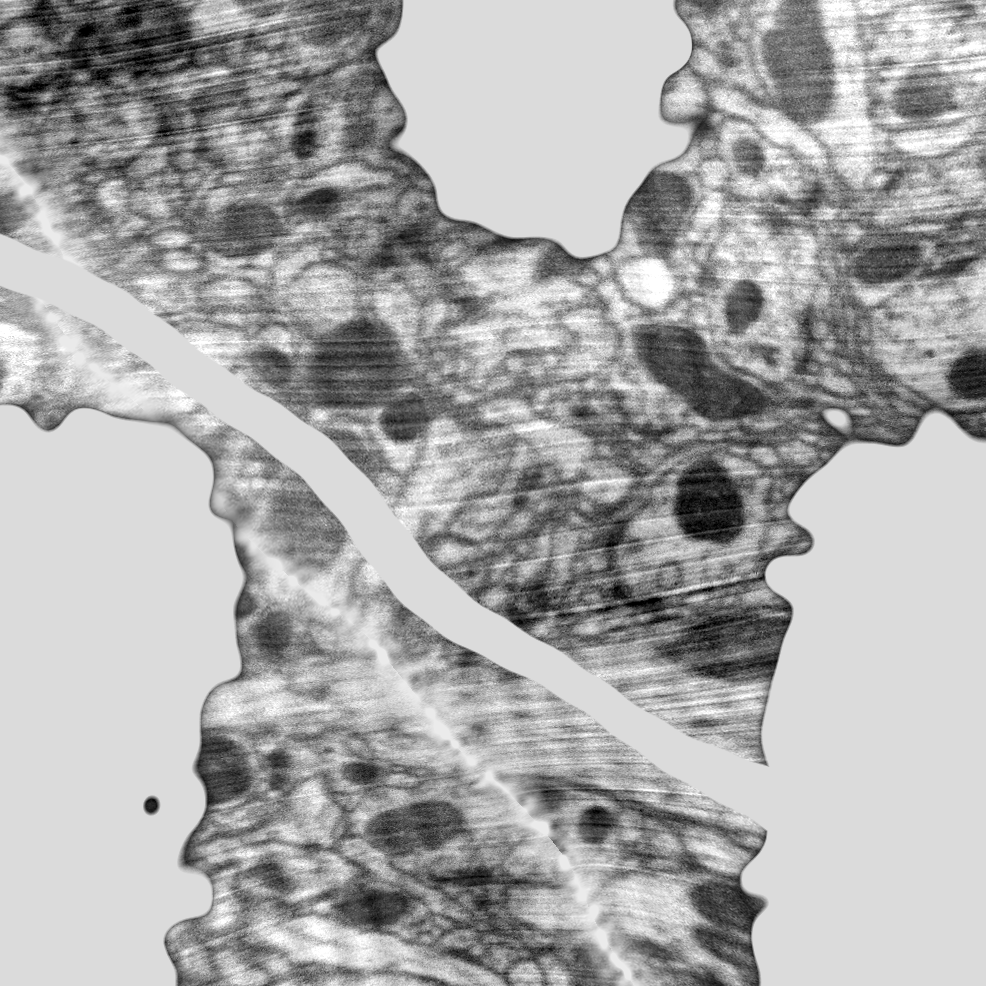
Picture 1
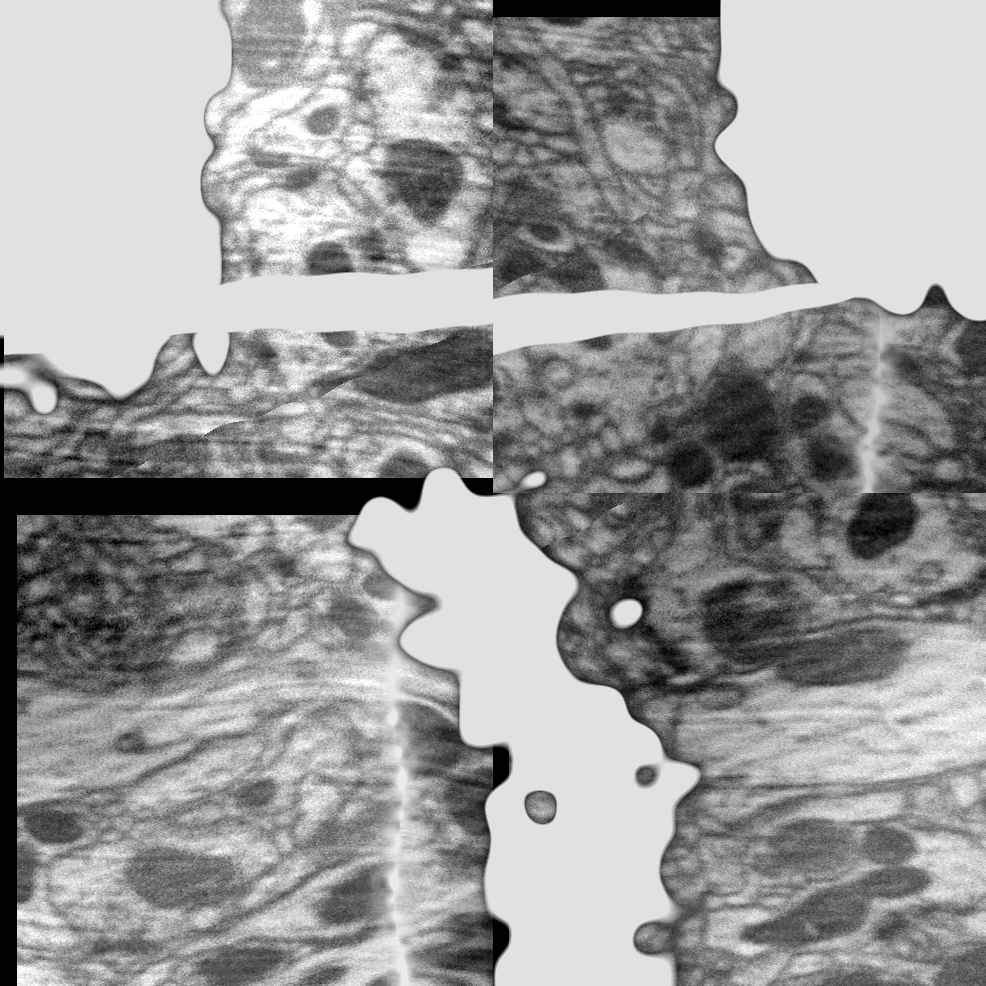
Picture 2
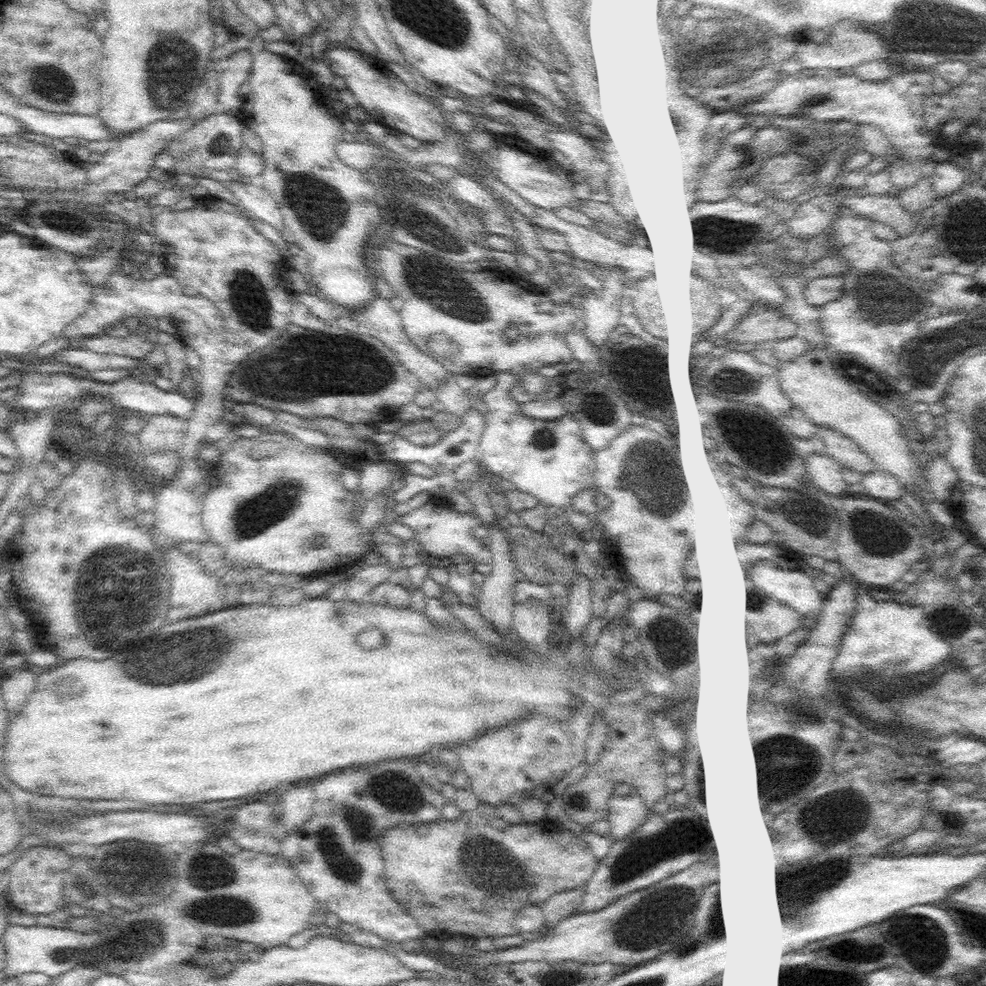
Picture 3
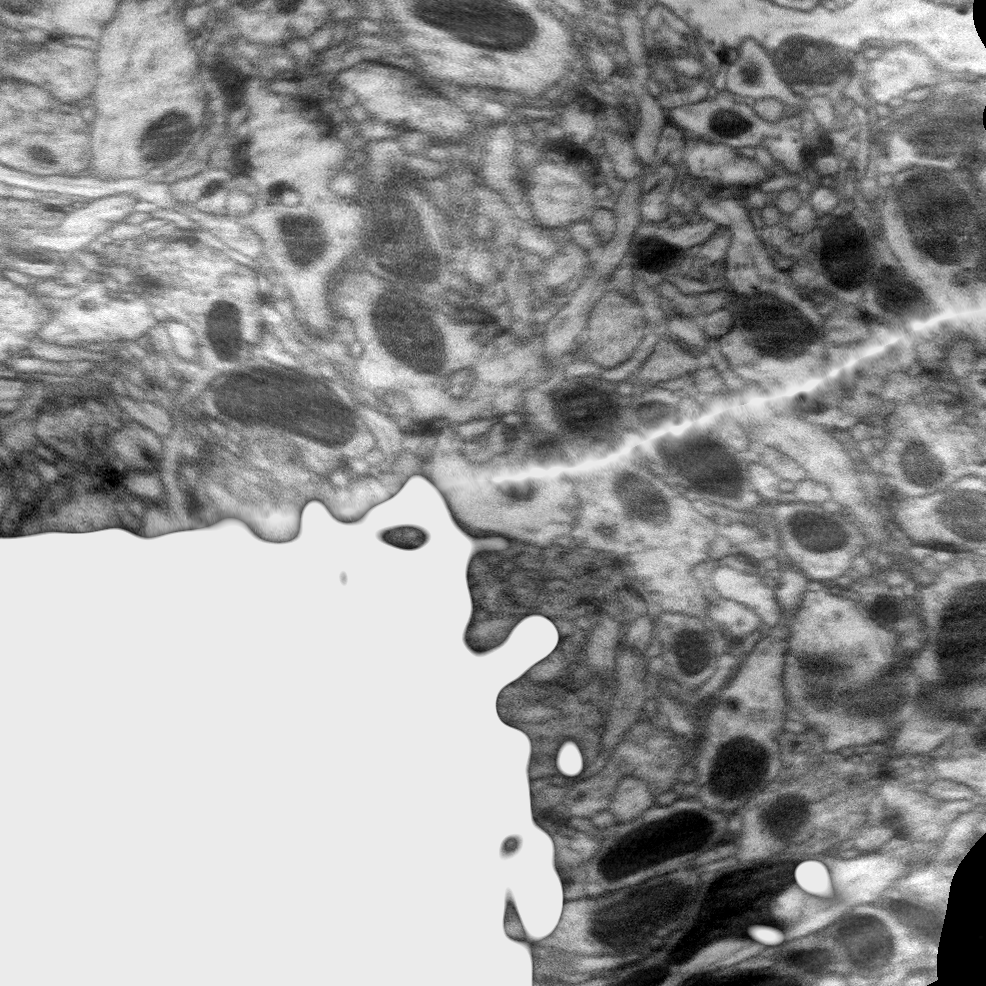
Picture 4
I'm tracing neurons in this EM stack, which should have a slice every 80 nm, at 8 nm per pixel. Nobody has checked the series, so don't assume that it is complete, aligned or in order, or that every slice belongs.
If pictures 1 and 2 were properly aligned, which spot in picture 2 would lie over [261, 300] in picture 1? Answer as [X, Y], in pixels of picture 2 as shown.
[816, 345]

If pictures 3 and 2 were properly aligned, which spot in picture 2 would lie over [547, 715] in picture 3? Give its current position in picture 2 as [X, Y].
[220, 730]

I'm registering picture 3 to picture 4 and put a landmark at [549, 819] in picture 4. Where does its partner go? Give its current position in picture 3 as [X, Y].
[551, 828]

